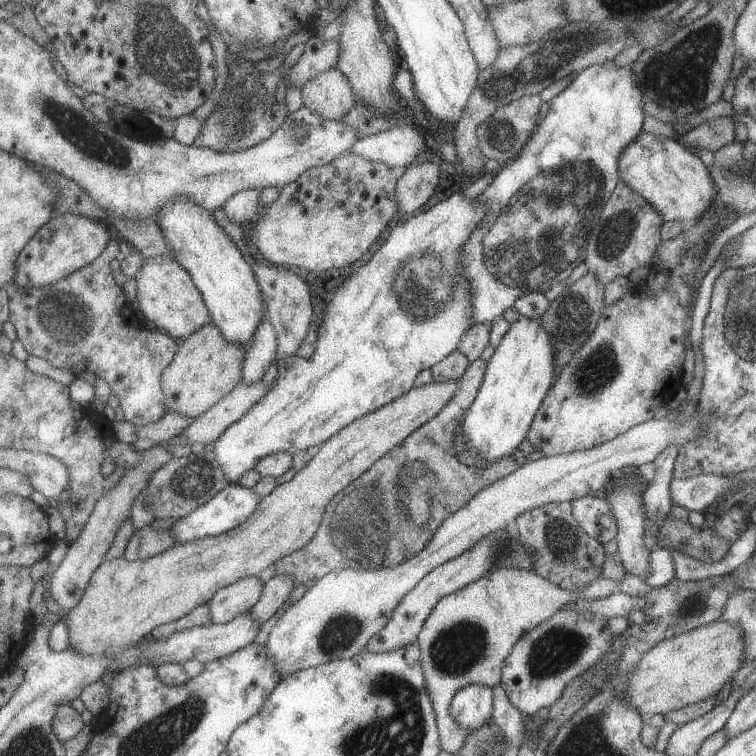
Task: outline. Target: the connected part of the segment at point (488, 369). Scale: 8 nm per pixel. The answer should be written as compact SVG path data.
M519 315L517 320L509 323L508 330L486 362L483 380L471 406L464 412L462 424L458 430L462 434L459 436L459 441L461 445L466 447L465 450L477 453L478 457L484 458L490 464L489 466L502 456L512 454L517 445L525 438L527 429L543 400L544 394L554 381L556 354L552 336L542 327L540 320L541 318L530 319Z

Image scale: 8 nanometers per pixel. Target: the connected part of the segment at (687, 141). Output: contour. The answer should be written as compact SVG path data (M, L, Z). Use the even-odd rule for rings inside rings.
M719 116L705 120L683 134L684 137L679 138L678 142L687 149L701 147L713 152L735 140L734 123L735 119L732 116Z

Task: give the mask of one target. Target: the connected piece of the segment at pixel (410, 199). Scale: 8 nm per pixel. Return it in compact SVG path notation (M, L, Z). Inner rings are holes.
M426 156L424 161L411 163L396 180L394 195L398 202L398 210L412 213L425 204L437 186L439 178L438 161Z

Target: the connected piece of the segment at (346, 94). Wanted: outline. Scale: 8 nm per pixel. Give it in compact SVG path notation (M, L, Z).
M335 67L305 81L300 91L302 104L330 121L341 121L357 102L349 81Z

